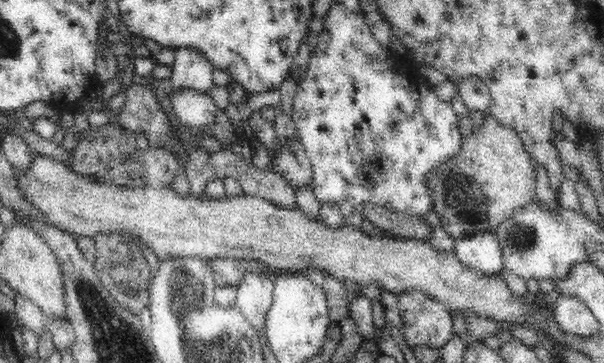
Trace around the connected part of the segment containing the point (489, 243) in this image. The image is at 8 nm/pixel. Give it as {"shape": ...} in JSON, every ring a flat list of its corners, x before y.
{"shape":[[483,231,454,242,454,251,463,266,485,276,502,276,505,259,493,231]]}

